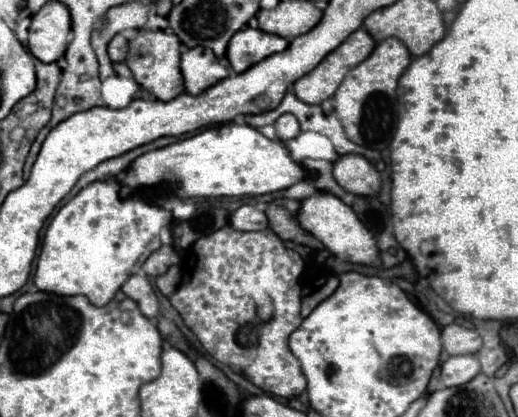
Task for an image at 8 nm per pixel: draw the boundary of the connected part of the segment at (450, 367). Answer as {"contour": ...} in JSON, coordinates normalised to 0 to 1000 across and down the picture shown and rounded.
{"contour":[[[869,854],[849,878],[849,911],[857,926],[892,926],[907,916],[927,892],[927,868],[919,854]]]}

